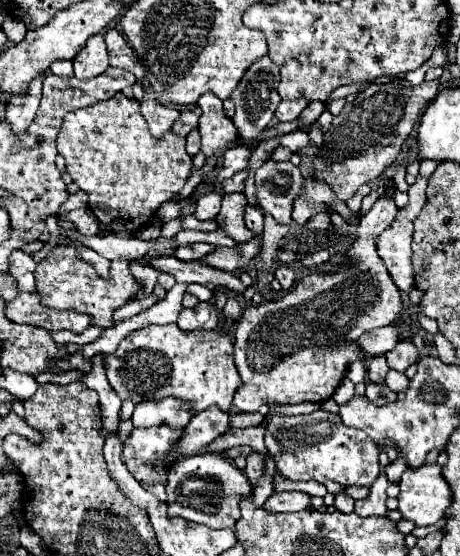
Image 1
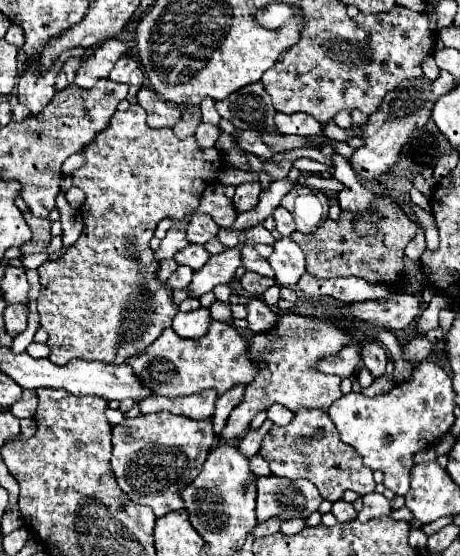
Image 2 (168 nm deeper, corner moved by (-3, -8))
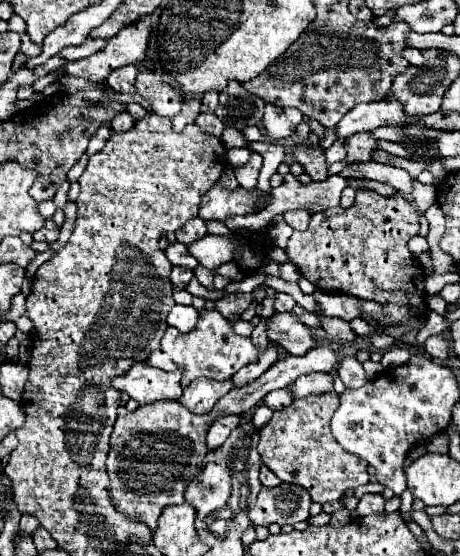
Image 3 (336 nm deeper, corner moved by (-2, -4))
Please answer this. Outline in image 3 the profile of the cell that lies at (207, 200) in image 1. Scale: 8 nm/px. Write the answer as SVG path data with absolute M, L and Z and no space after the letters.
M200 217L196 219L190 219L186 225L182 225L182 229L176 231L176 239L180 243L192 243L192 241L198 241L206 235L206 221L202 221Z

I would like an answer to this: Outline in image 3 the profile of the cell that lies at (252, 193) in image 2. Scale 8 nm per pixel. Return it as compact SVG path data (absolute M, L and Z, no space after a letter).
M252 153L250 161L234 171L240 187L244 187L244 189L254 189L254 187L256 187L256 181L258 181L260 167L262 167L262 157L256 155L256 153Z

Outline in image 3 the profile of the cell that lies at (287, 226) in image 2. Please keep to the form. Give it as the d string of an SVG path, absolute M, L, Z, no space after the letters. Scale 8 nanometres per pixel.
M288 211L288 213L284 213L284 219L286 219L286 223L292 227L292 229L296 229L296 231L306 231L308 229L308 223L310 223L310 213L306 213L306 211Z

